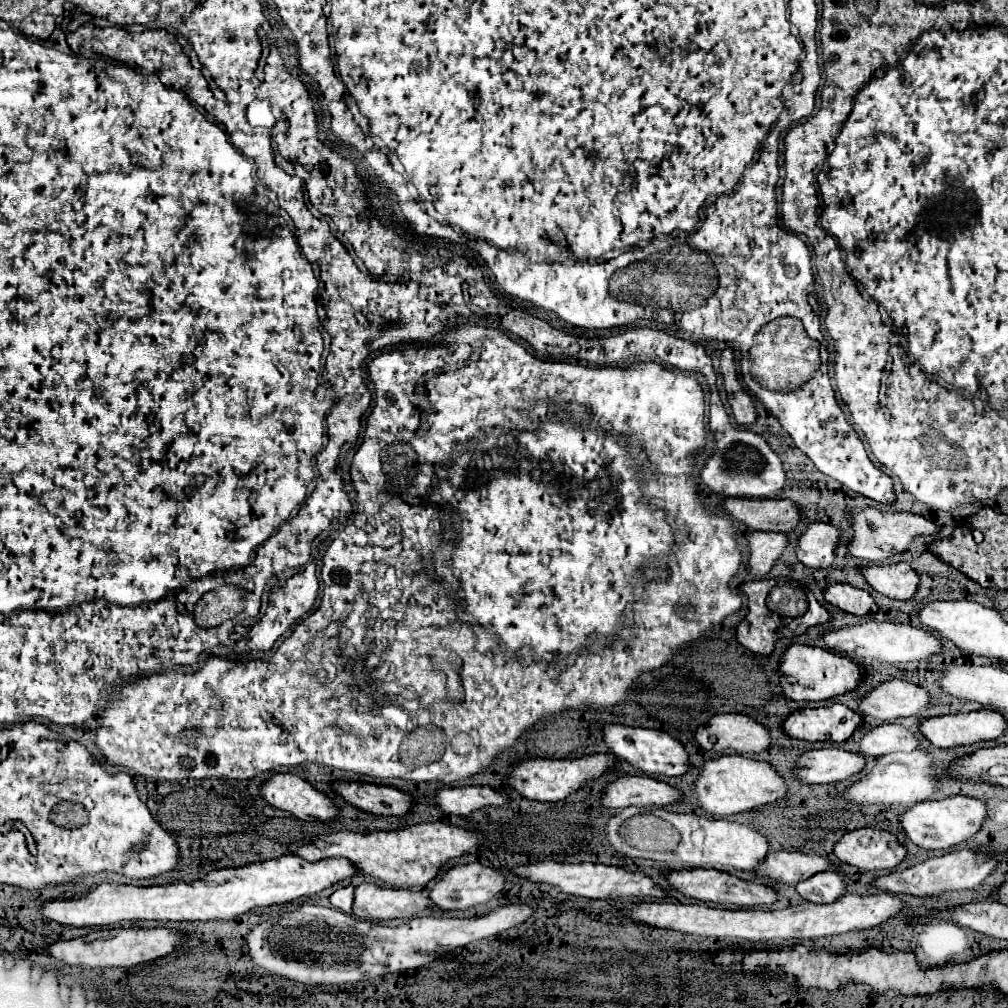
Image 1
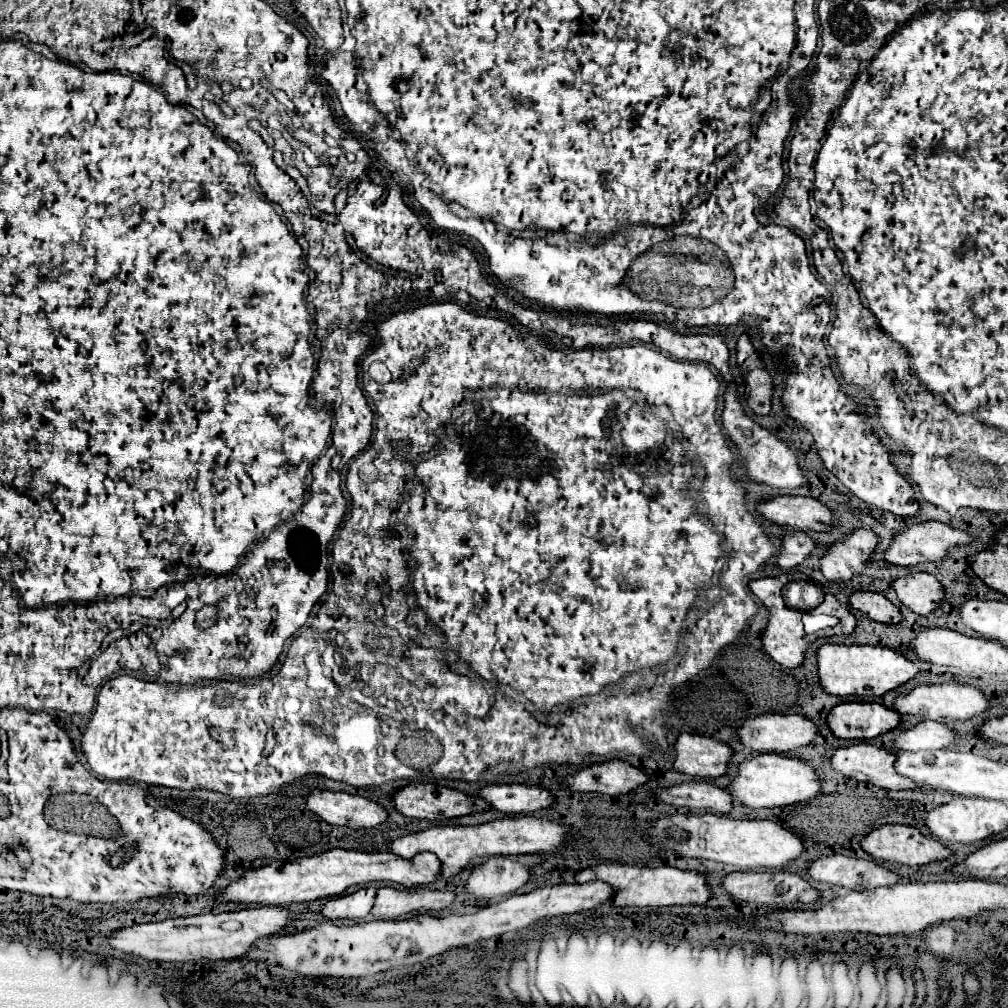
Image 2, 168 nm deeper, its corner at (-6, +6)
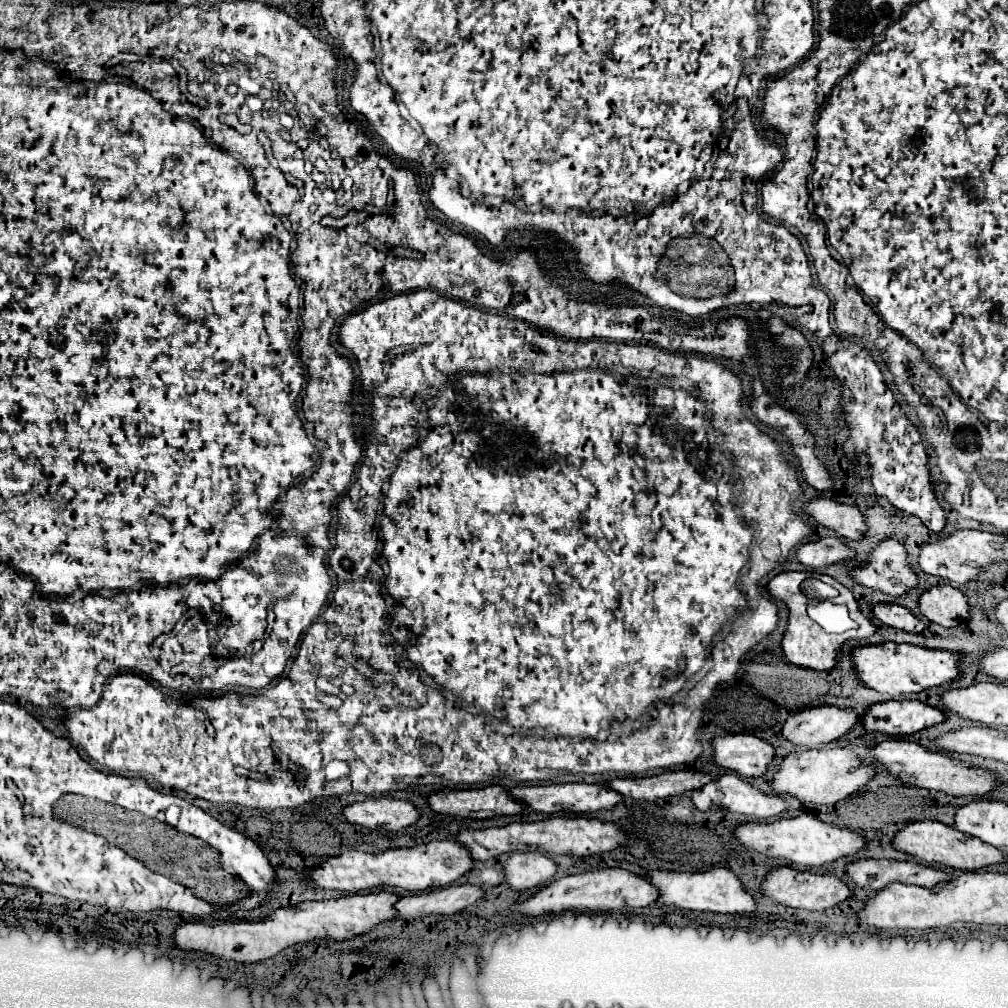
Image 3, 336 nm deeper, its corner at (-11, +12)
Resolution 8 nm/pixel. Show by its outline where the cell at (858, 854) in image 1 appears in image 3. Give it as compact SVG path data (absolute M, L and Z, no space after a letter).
M918 820L910 822L904 828L900 828L894 834L892 848L910 856L916 856L920 862L928 866L944 866L944 868L956 868L956 870L978 870L982 866L992 866L1004 862L1004 856L998 848L980 842L978 838L972 838L964 832L954 830L952 826L946 826L936 820Z

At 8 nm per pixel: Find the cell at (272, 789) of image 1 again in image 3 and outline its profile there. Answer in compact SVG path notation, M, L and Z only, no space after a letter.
M366 798L364 802L348 804L342 814L350 824L358 824L370 830L384 828L386 832L398 832L418 820L418 810L396 798Z

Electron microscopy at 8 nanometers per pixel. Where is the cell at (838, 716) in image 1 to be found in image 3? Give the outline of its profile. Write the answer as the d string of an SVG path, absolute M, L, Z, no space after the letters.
M888 700L872 704L868 712L860 718L860 724L868 732L882 732L890 736L914 734L922 728L942 722L940 710L918 702L918 700Z

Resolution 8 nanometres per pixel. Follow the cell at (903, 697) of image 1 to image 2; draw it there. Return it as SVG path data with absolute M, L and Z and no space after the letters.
M957 682L935 684L935 686L917 686L907 696L897 698L897 702L895 702L895 710L899 714L915 714L925 720L927 718L929 720L945 720L945 718L969 720L969 718L985 712L987 708L989 708L989 700L981 688L969 686L969 684L957 684Z

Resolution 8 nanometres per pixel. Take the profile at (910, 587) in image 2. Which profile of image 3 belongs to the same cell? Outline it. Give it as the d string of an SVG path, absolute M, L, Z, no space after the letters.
M950 584L932 586L922 592L918 598L918 608L928 620L944 628L952 628L958 622L968 620L968 600L958 588L952 588Z

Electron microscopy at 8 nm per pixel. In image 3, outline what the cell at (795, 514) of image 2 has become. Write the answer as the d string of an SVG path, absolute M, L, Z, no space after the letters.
M812 498L804 504L804 512L818 524L834 530L838 536L848 540L860 540L866 532L866 524L860 510L850 504L840 504L832 498Z

